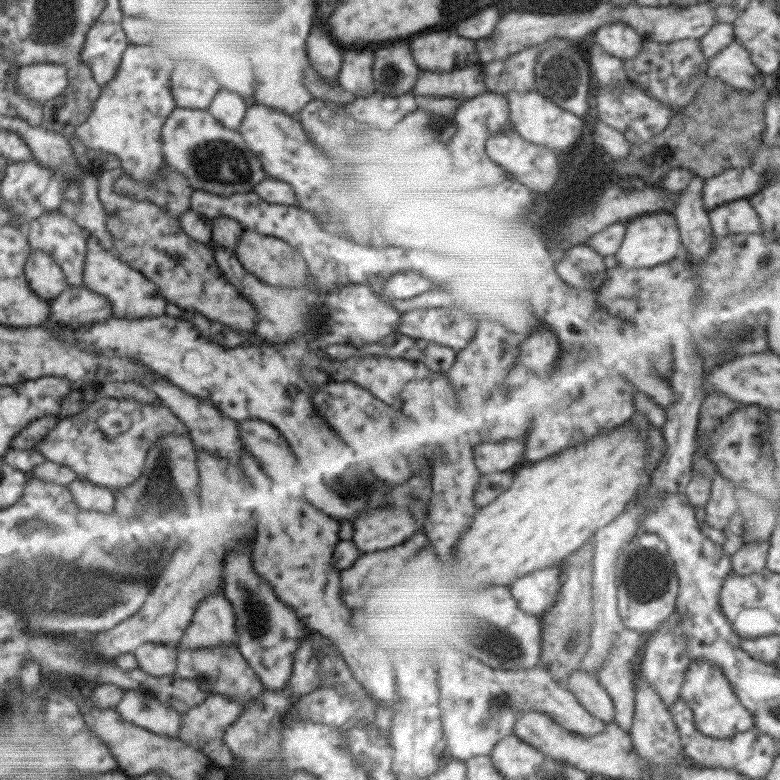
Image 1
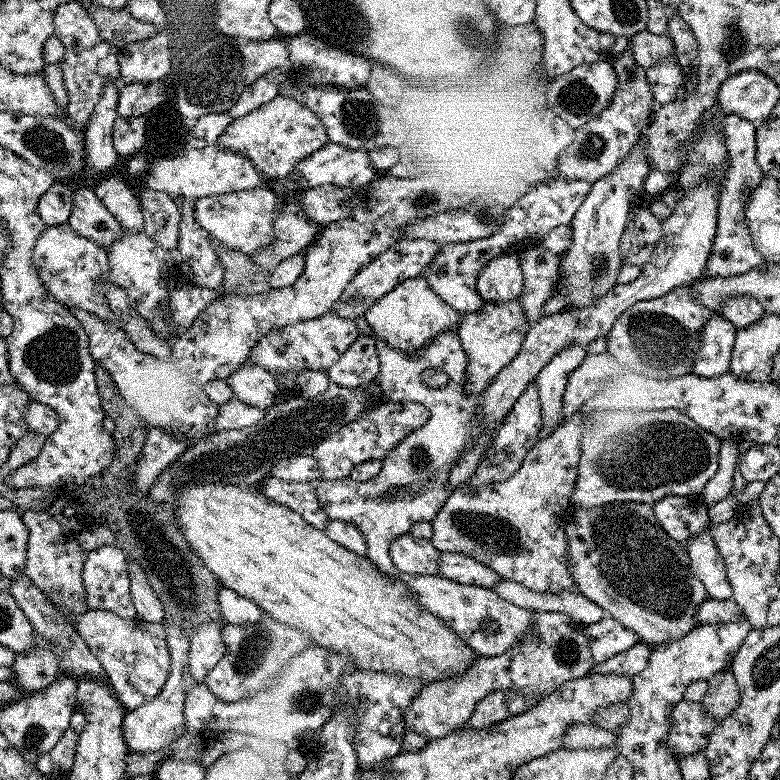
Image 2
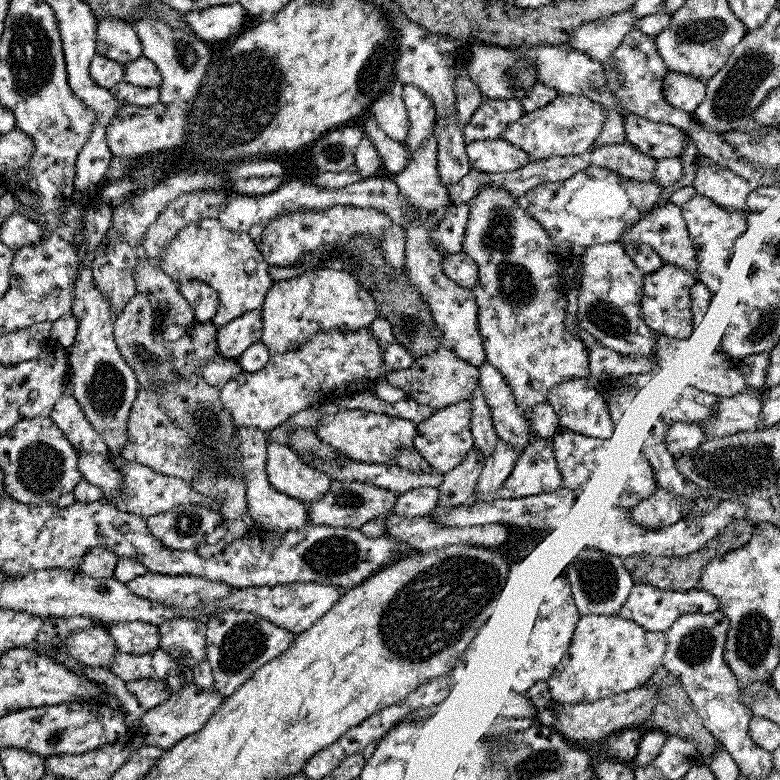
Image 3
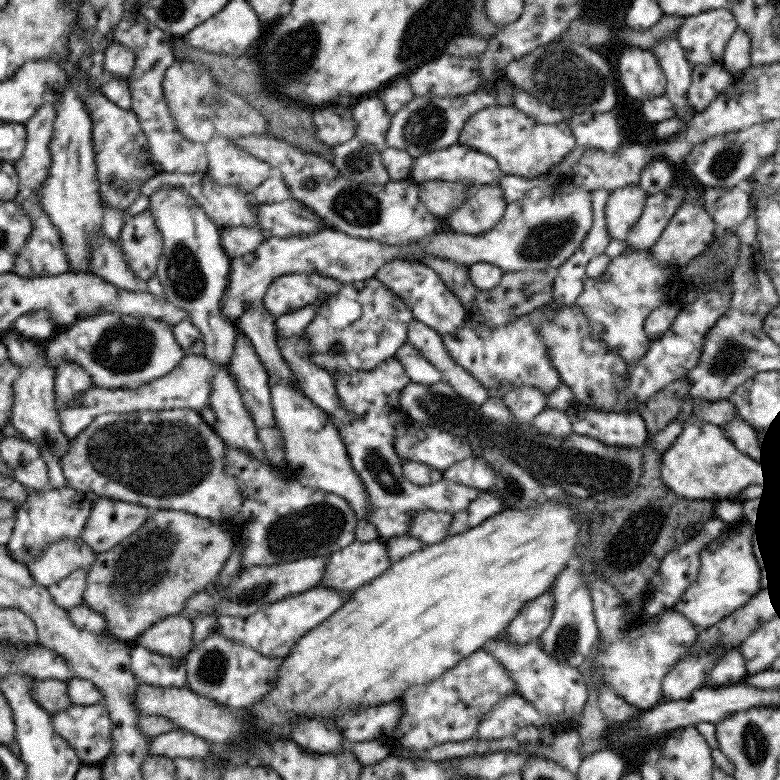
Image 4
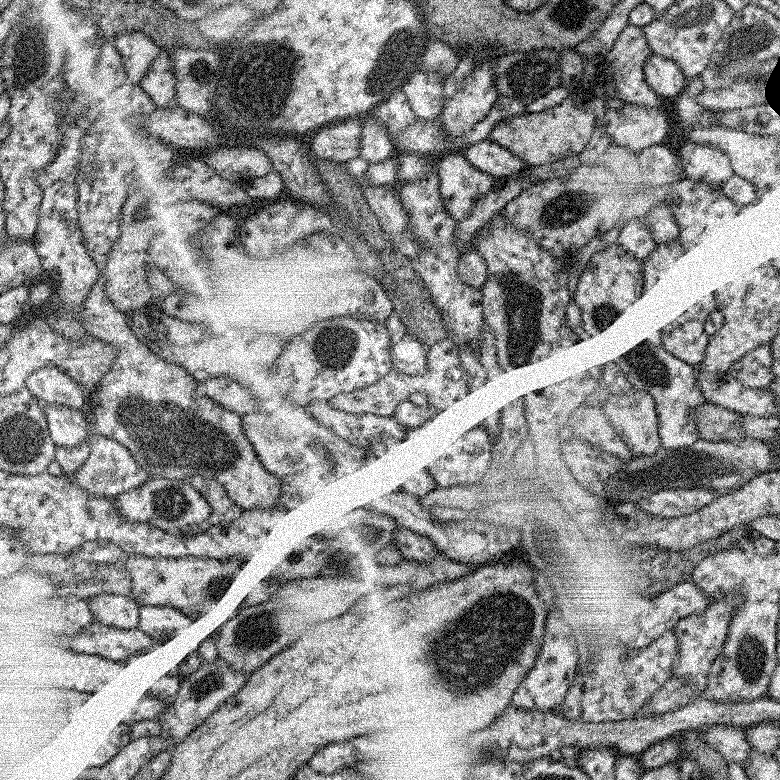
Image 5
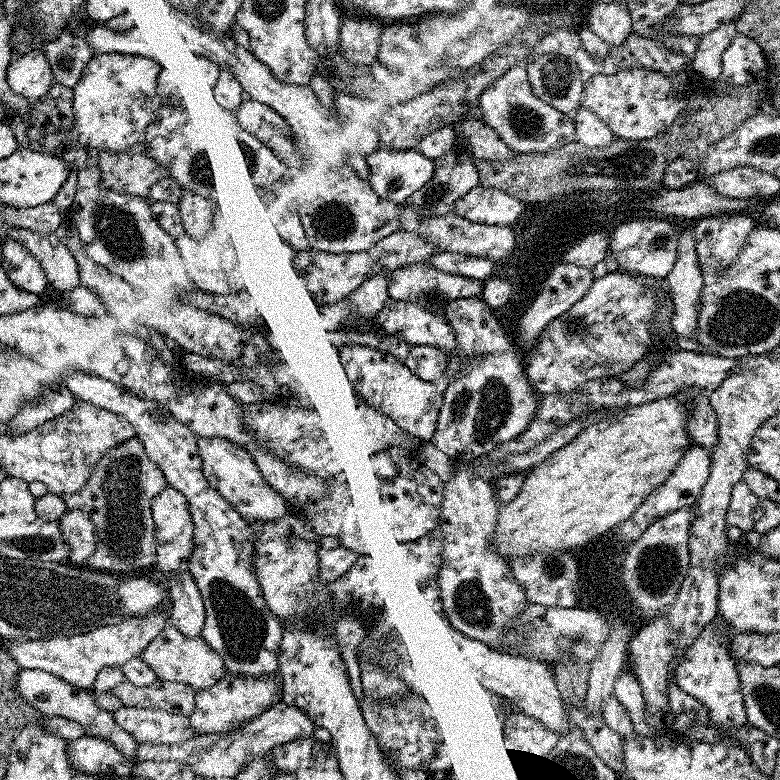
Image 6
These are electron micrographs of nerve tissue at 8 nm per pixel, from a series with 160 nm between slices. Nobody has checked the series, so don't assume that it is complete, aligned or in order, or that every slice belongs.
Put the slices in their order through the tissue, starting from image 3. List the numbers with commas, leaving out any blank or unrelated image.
3, 5, 4, 2, 1, 6

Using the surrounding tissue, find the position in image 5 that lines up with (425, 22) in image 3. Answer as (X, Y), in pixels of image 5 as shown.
(439, 27)

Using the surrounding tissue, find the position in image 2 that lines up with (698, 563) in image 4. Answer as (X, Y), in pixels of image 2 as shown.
(81, 563)

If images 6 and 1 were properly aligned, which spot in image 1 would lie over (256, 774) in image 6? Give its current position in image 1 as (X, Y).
(268, 763)

